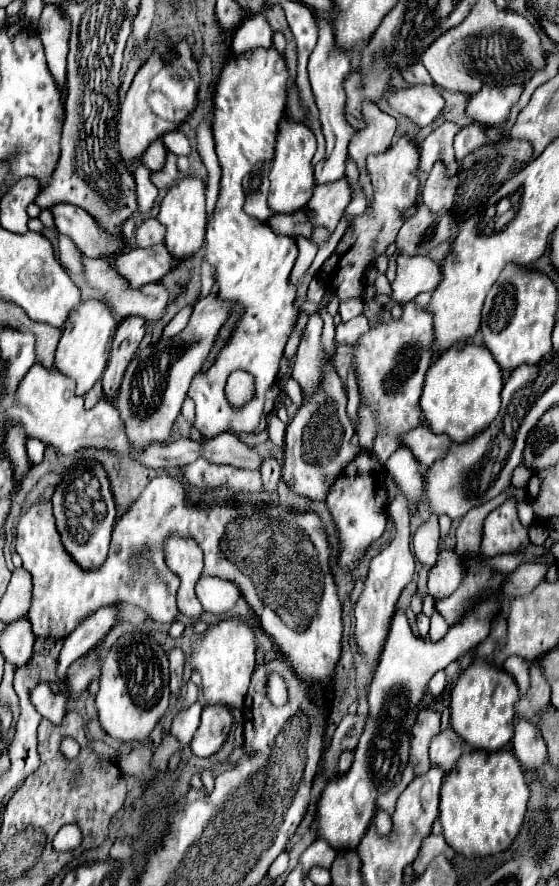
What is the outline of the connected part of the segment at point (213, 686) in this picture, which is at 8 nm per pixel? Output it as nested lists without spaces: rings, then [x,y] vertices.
[[[228,618],[216,626],[210,626],[202,638],[192,642],[192,652],[186,658],[186,664],[190,670],[200,672],[202,690],[208,704],[224,704],[228,708],[242,706],[252,670],[256,666],[254,650],[256,650],[254,632],[250,630],[246,622],[236,620],[236,618]]]

